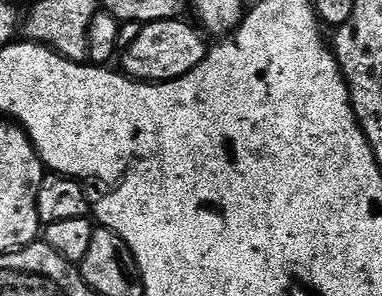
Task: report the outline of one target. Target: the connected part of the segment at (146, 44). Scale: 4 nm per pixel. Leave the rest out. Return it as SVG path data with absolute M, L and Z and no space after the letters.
M184 19L175 21L155 21L141 28L138 39L130 43L119 54L119 68L124 76L131 77L134 81L173 81L182 75L186 75L208 54L210 48L205 34L195 24L187 25Z

